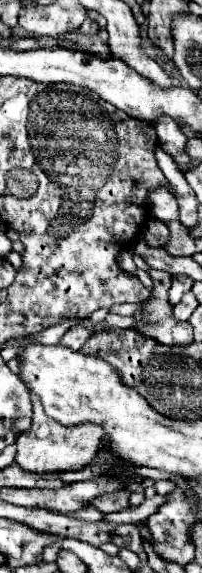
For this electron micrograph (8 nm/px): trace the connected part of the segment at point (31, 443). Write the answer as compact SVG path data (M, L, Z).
M30 392L34 416L32 416L32 428L24 430L16 438L16 464L30 472L30 474L48 474L48 472L66 472L66 470L82 470L88 464L94 462L98 454L98 446L102 440L102 428L96 424L78 424L72 428L62 426L60 422L54 422L46 412L42 410L40 398Z

